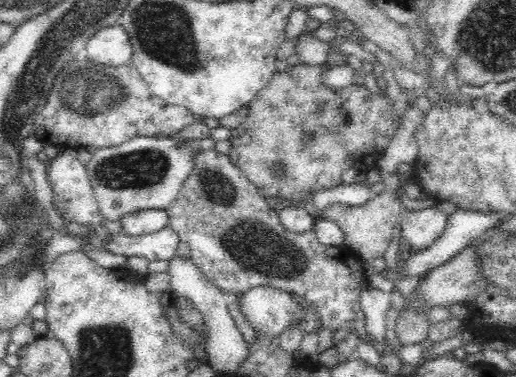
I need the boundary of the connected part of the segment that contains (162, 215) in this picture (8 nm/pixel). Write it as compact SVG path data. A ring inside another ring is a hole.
M166 209L140 210L120 218L121 232L129 236L151 234L168 226Z

